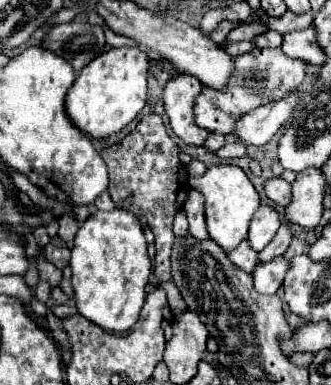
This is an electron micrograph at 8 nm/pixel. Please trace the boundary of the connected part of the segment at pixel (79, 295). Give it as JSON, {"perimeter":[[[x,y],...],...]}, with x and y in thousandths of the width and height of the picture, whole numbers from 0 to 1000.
{"perimeter":[[[341,543],[269,558],[227,610],[208,688],[233,803],[251,823],[347,865],[372,865],[414,839],[456,709],[456,678],[432,590],[396,548]]]}

